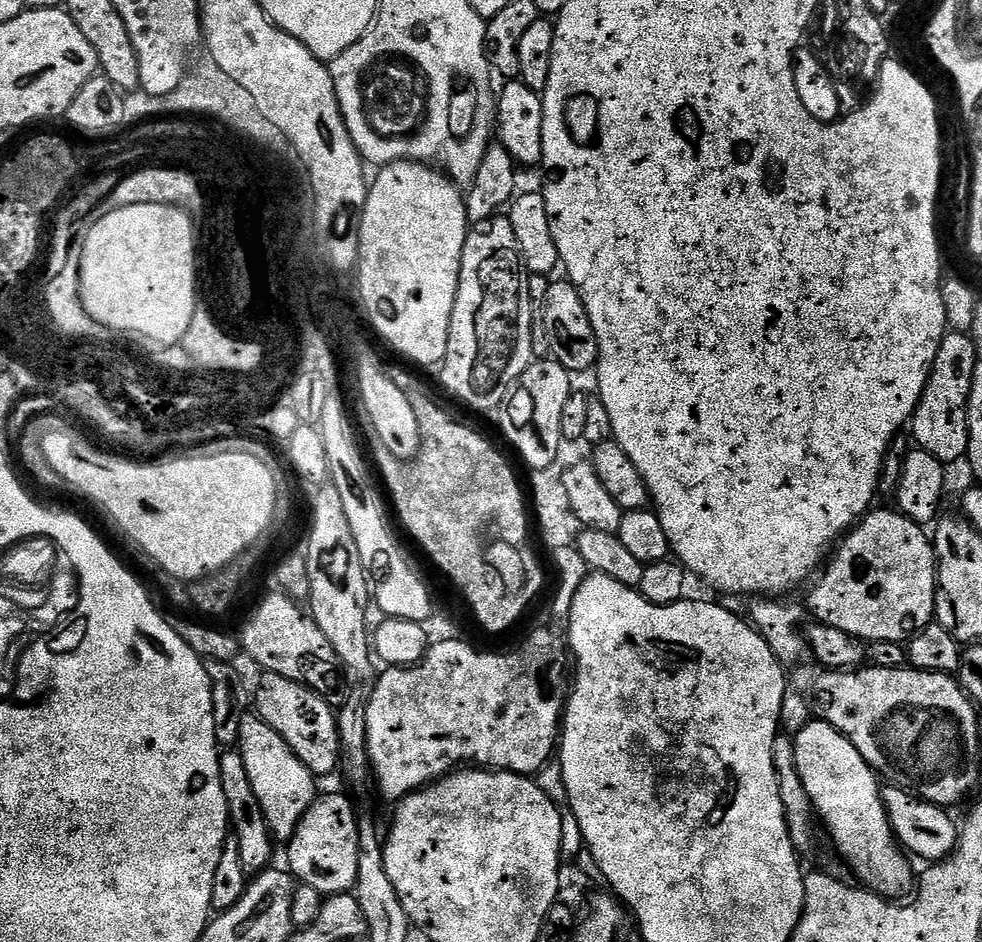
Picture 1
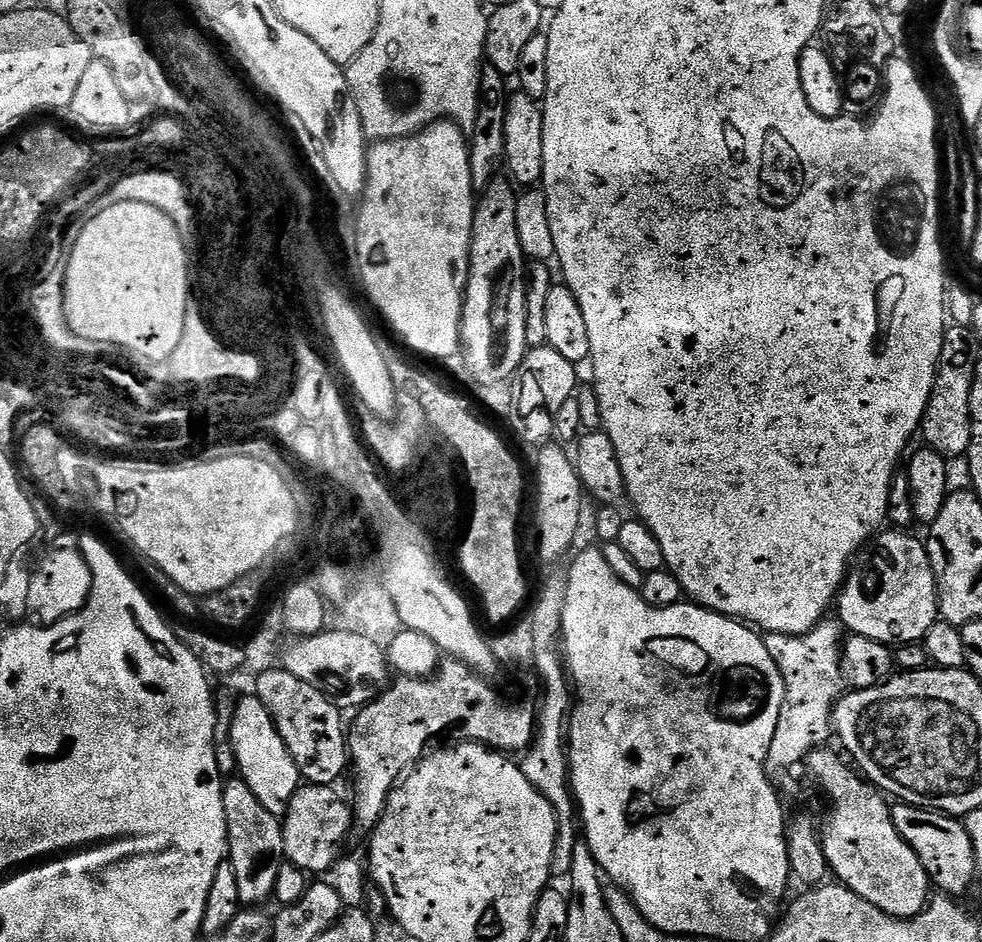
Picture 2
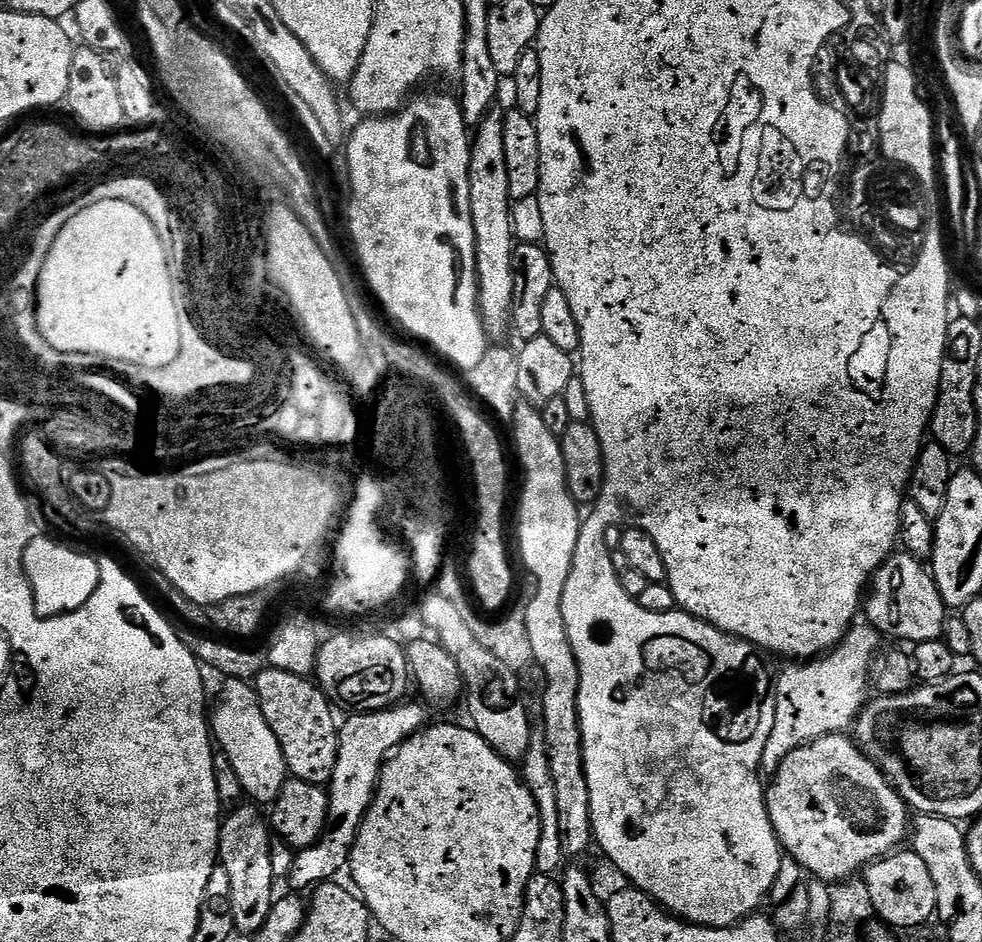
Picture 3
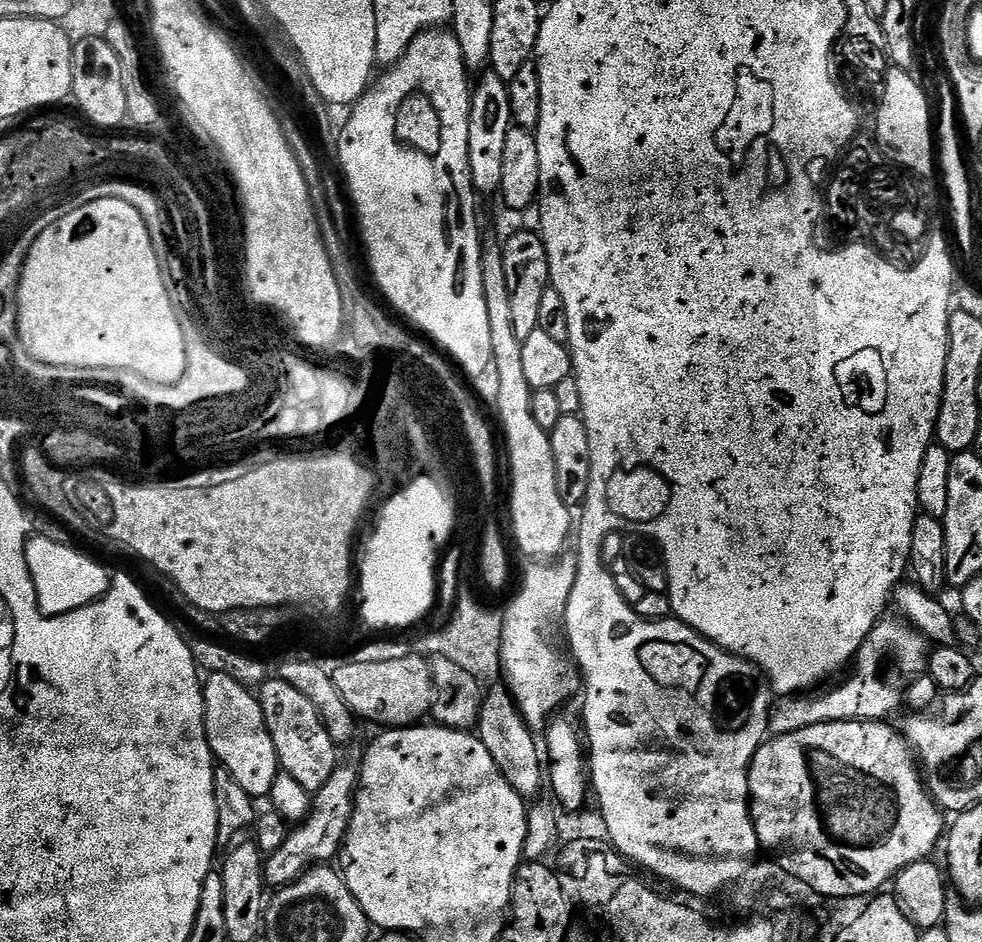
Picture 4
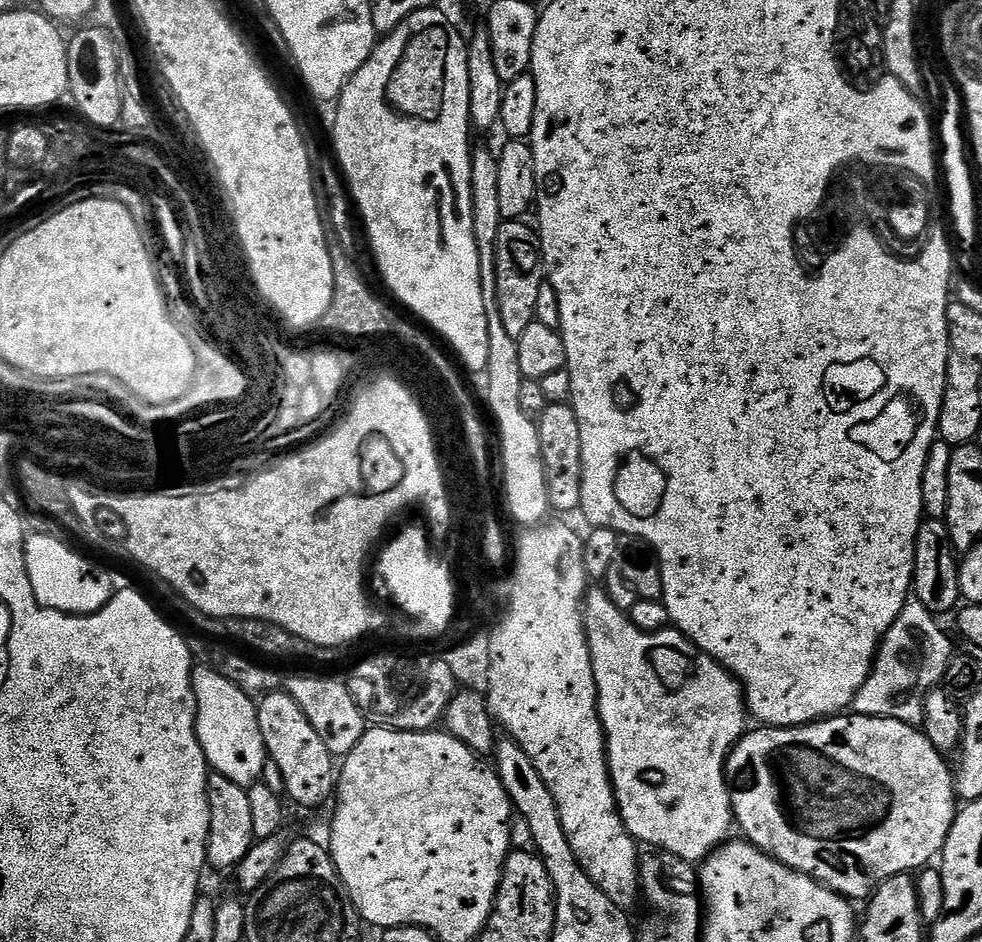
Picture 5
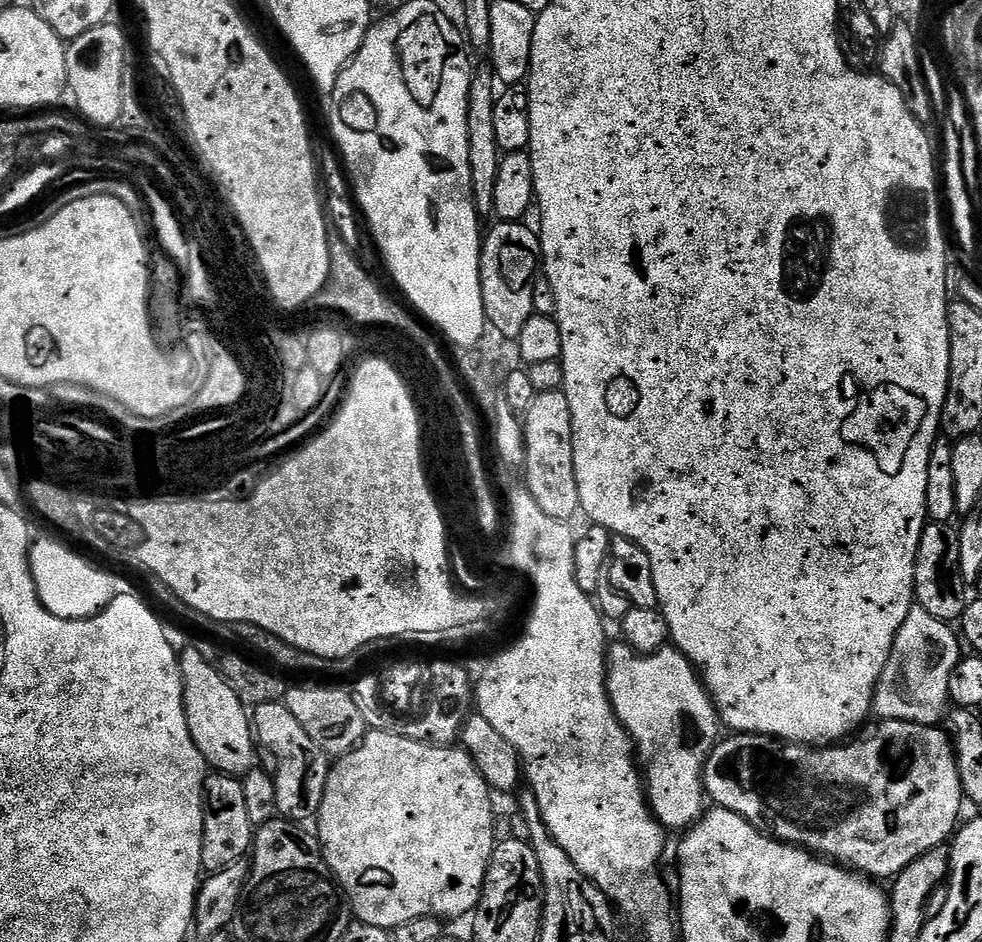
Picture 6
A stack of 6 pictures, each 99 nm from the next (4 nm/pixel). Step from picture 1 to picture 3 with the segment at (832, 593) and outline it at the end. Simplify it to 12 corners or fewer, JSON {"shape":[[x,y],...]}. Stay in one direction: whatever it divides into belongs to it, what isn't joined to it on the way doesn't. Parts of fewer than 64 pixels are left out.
{"shape":[[903,550],[872,577],[862,612],[913,645],[944,635],[931,571]]}

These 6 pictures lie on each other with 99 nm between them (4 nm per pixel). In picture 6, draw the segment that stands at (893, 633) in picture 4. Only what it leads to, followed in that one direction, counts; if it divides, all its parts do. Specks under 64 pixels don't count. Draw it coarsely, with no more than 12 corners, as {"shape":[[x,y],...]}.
{"shape":[[906,614],[872,699],[880,720],[936,726],[962,640]]}

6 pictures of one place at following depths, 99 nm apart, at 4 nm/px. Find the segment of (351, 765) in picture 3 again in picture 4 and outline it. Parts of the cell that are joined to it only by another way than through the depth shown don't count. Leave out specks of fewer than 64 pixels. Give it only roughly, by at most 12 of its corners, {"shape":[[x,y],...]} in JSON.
{"shape":[[341,763],[263,861],[279,890],[339,857],[358,772]]}

